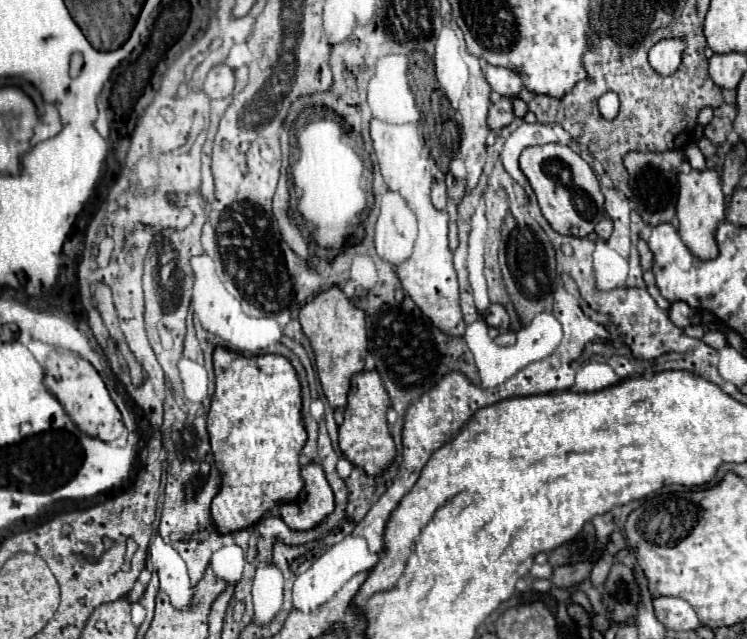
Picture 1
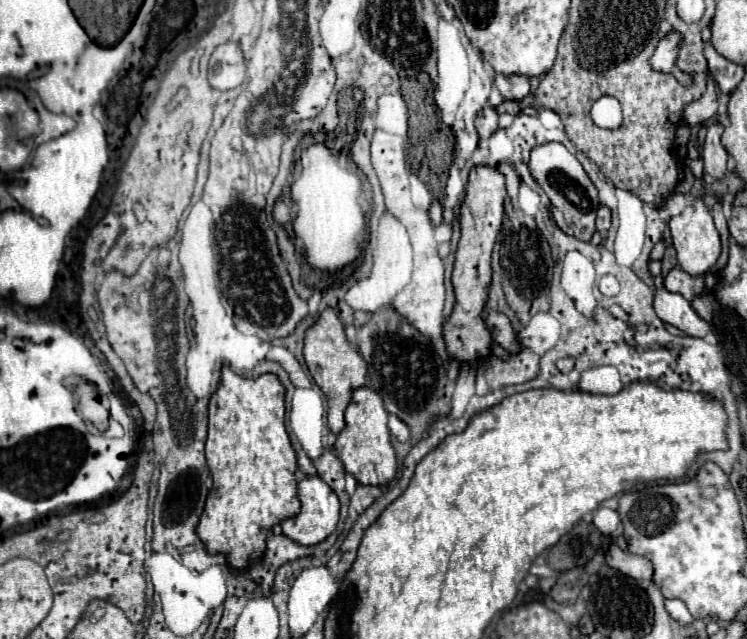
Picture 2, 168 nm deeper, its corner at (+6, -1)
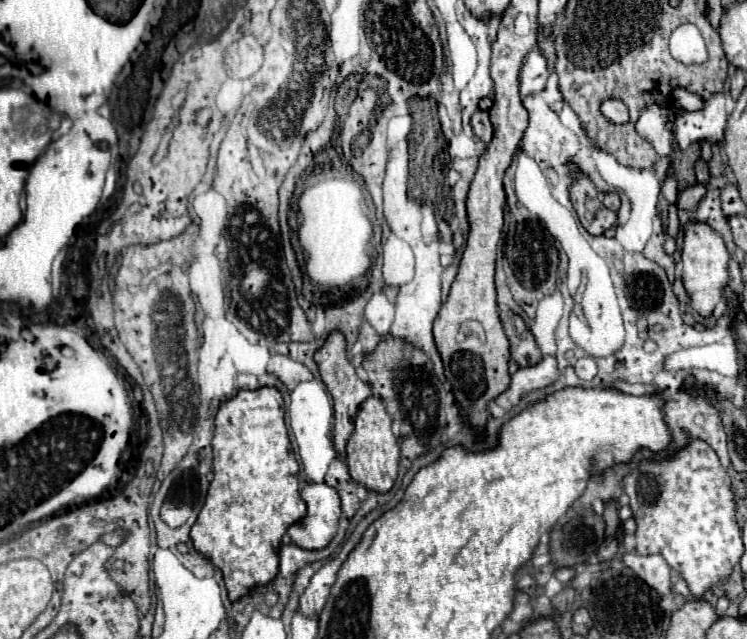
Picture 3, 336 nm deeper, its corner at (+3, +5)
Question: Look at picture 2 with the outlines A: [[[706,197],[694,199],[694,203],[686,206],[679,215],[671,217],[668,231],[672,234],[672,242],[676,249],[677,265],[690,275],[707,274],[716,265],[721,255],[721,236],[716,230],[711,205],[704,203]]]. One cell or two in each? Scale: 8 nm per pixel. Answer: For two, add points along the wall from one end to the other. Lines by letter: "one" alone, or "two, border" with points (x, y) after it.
A: one

